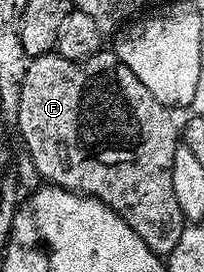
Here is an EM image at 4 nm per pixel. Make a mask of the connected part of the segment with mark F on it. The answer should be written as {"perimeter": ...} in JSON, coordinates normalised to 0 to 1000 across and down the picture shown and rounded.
{"perimeter":[[[255,188],[137,221],[123,305],[103,305],[103,393],[83,478],[93,474],[98,496],[113,500],[113,533],[152,574],[157,614],[211,647],[216,669],[284,680],[294,695],[333,695],[343,710],[466,724],[529,754],[559,783],[593,790],[593,805],[613,805],[613,820],[632,820],[632,835],[652,835],[652,849],[691,864],[711,908],[730,908],[770,934],[814,938],[848,923],[848,908],[868,908],[868,879],[887,879],[907,838],[897,779],[887,761],[868,761],[868,717],[848,717],[848,570],[858,544],[887,526],[887,489],[868,471],[868,445],[858,460],[853,438],[838,434],[838,415],[843,404],[824,390],[794,386],[770,364],[750,364],[750,349],[730,349],[711,305],[691,305],[691,290],[672,290],[672,276],[652,276],[652,261],[613,246],[613,232],[578,224],[559,191],[490,188],[461,195],[431,224],[343,224]]]}

